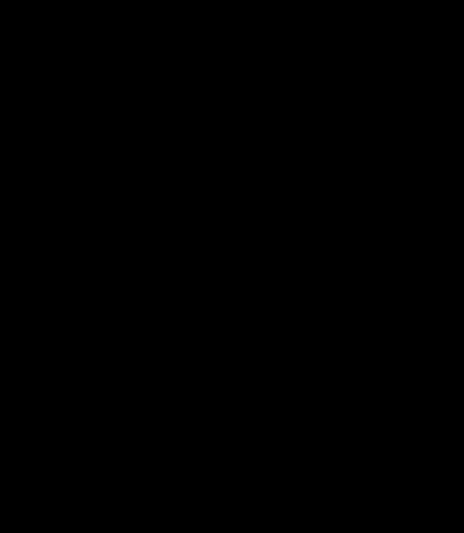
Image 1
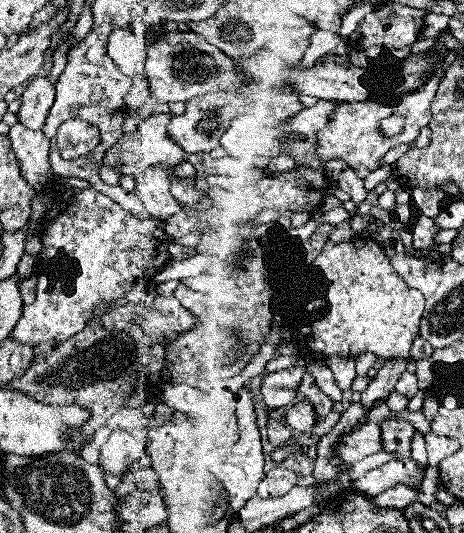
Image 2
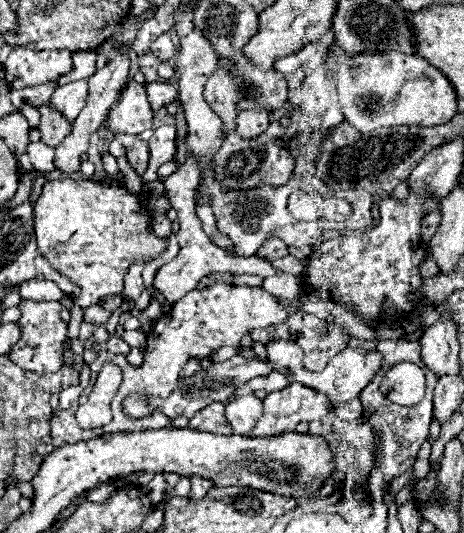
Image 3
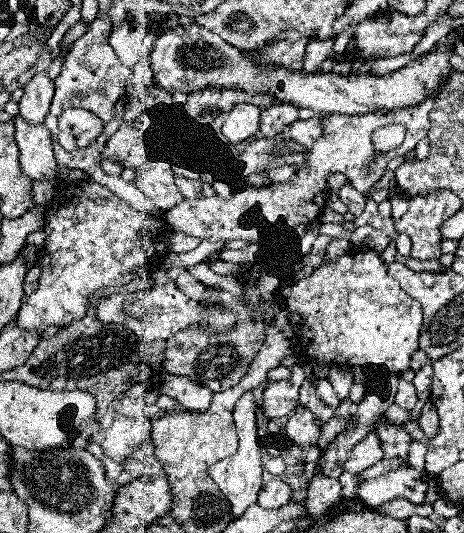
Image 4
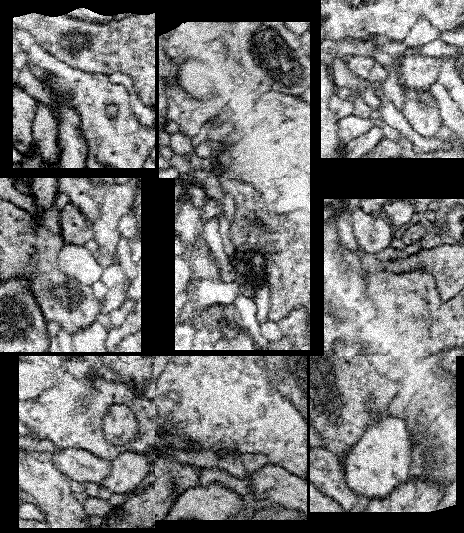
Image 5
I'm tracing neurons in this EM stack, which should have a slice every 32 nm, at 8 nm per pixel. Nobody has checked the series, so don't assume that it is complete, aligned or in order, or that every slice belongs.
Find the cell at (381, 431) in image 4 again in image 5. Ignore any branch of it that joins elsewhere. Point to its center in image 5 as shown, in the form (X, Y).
(416, 71)

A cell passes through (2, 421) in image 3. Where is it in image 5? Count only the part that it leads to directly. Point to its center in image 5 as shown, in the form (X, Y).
(141, 45)

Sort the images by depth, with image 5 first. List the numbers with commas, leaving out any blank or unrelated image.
5, 2, 4, 3

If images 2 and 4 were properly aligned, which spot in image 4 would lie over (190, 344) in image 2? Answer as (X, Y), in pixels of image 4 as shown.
(190, 333)

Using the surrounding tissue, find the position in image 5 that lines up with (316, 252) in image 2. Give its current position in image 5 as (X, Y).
(248, 185)

